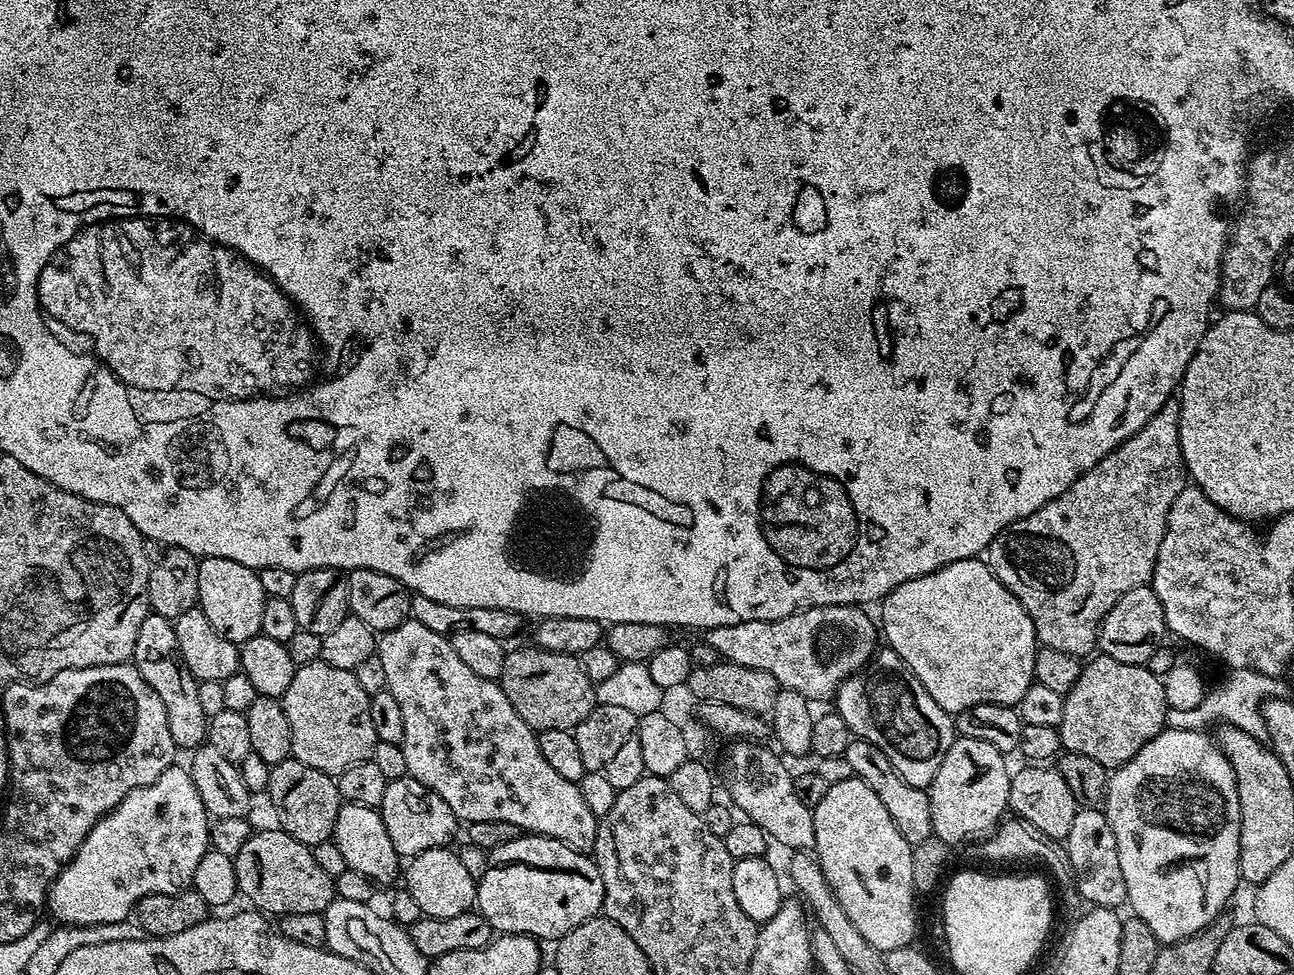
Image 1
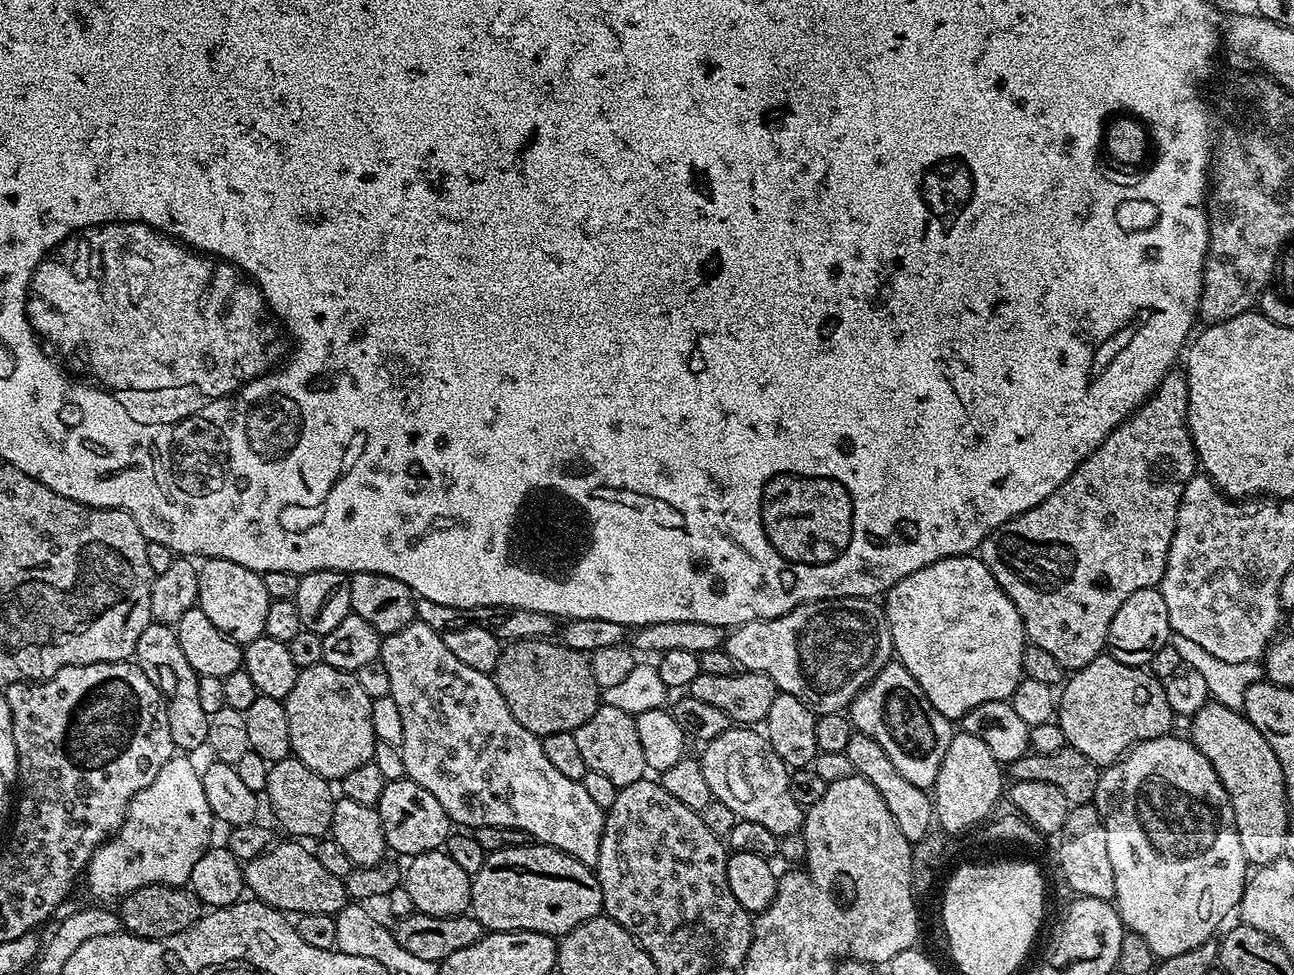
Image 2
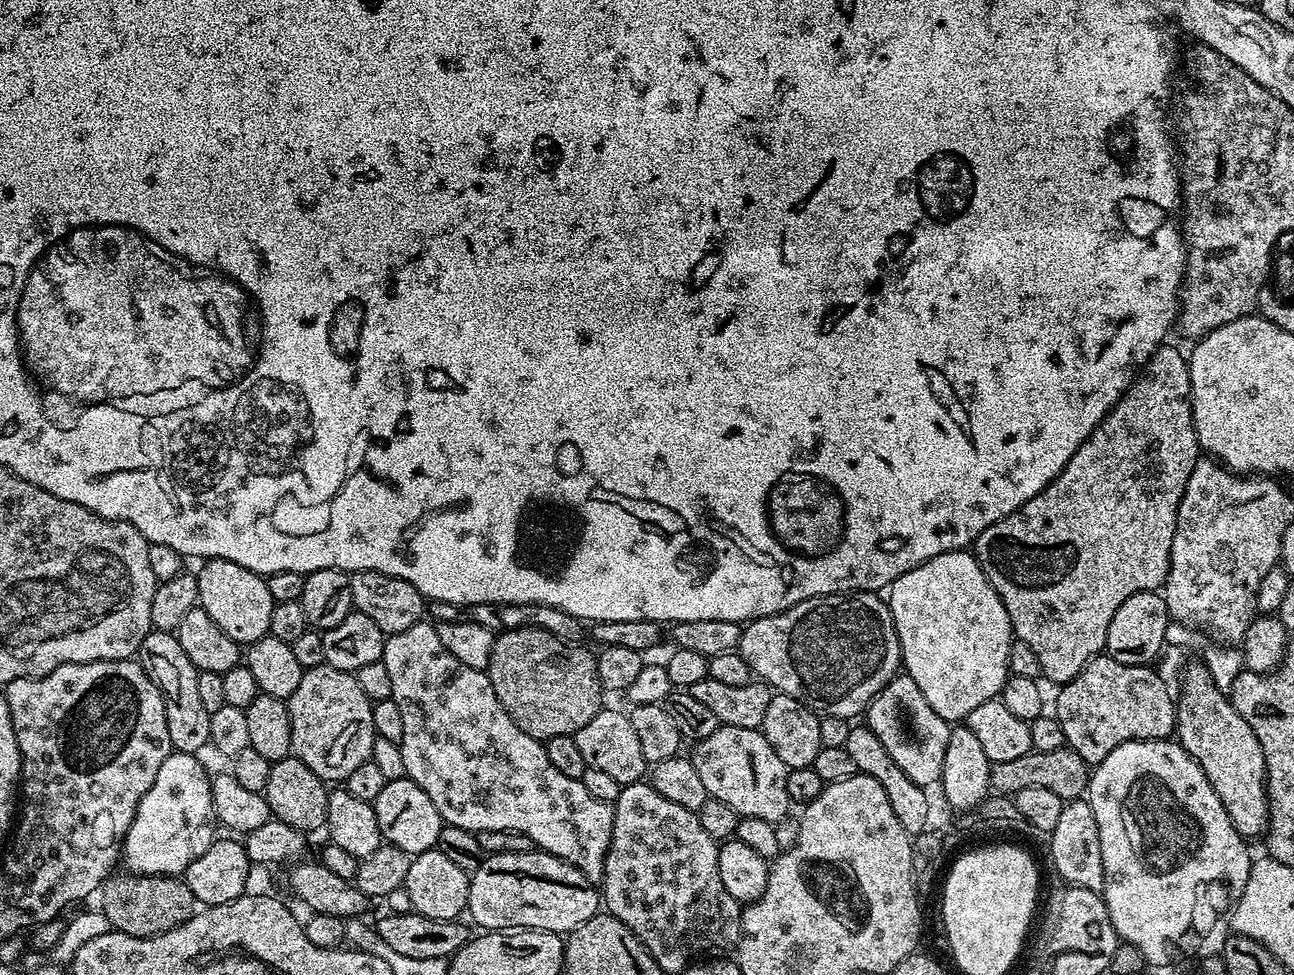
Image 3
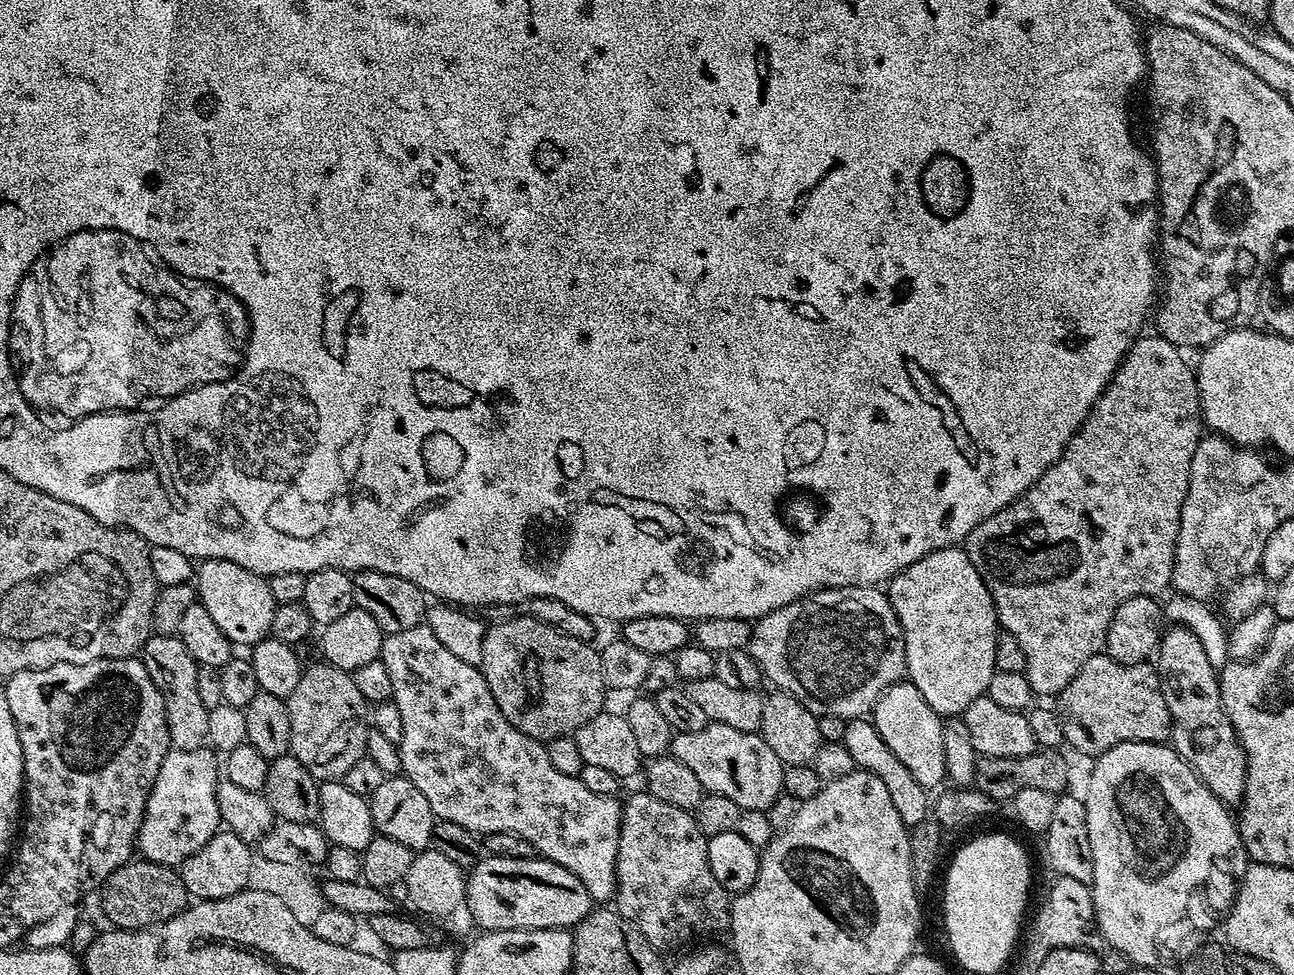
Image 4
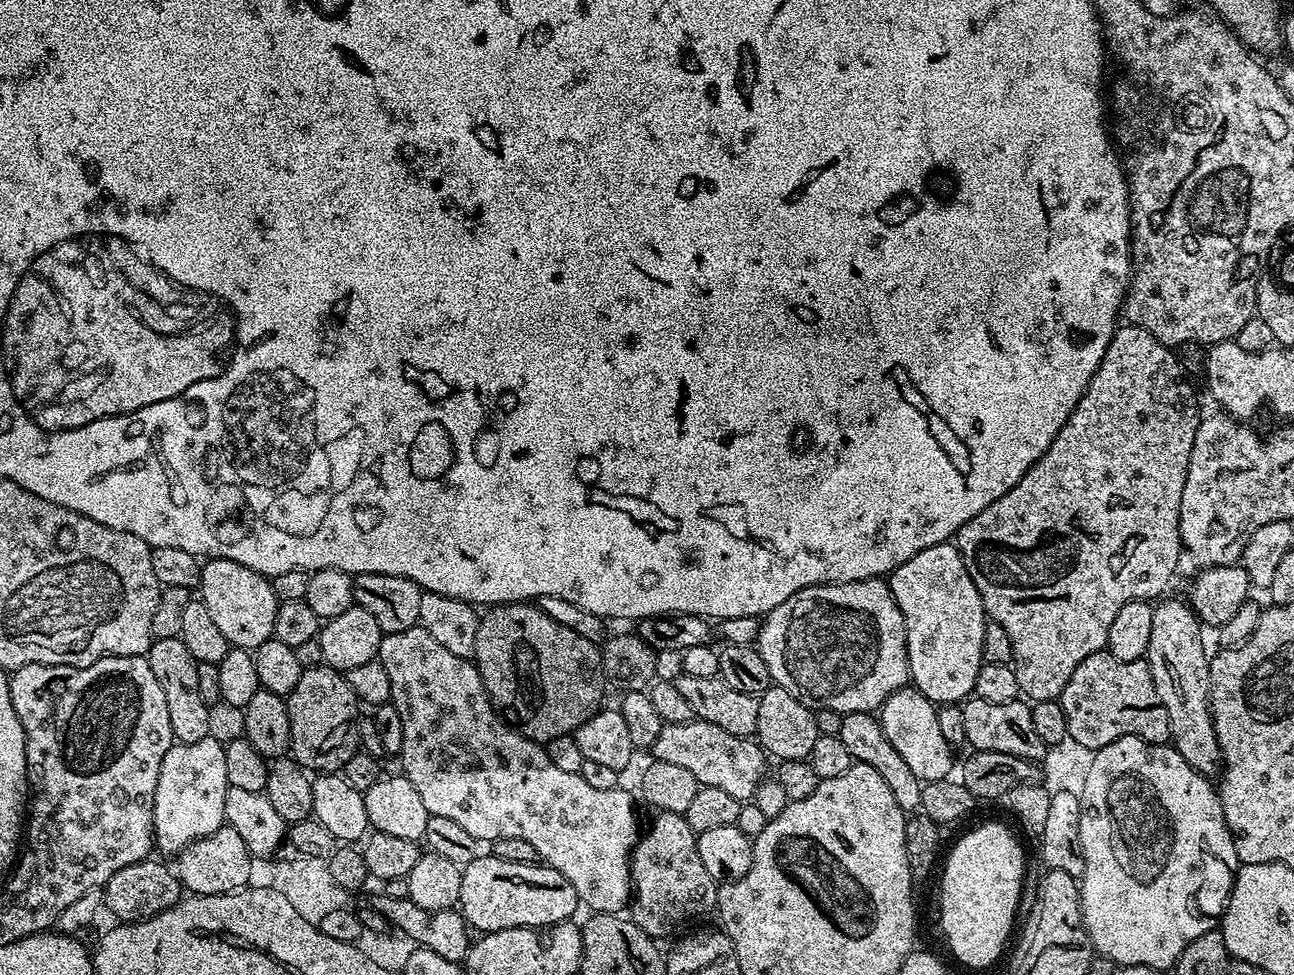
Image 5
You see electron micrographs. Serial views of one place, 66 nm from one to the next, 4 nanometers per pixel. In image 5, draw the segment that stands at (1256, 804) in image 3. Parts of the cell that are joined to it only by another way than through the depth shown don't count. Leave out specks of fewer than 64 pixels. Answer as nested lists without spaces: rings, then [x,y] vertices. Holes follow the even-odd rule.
[[[1164,600],[1152,609],[1154,623],[1150,626],[1150,646],[1148,647],[1148,669],[1154,678],[1154,686],[1158,690],[1158,698],[1162,698],[1162,706],[1166,706],[1168,730],[1171,743],[1190,762],[1195,772],[1212,778],[1221,771],[1222,757],[1218,738],[1212,721],[1212,687],[1210,686],[1210,652],[1204,649],[1204,636],[1200,619],[1187,603],[1180,600]]]

